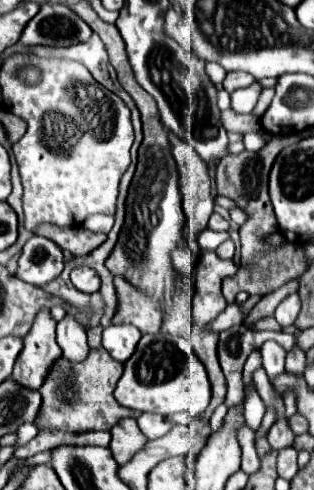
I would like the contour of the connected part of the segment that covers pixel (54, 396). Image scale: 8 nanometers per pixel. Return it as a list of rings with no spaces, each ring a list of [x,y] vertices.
[[[91,350],[87,360],[81,364],[69,364],[67,360],[59,358],[53,366],[51,376],[41,386],[43,408],[41,416],[41,430],[43,428],[57,428],[67,432],[89,432],[89,430],[111,430],[123,418],[137,418],[139,412],[133,412],[121,406],[113,390],[123,374],[123,364],[113,360],[105,350]]]

